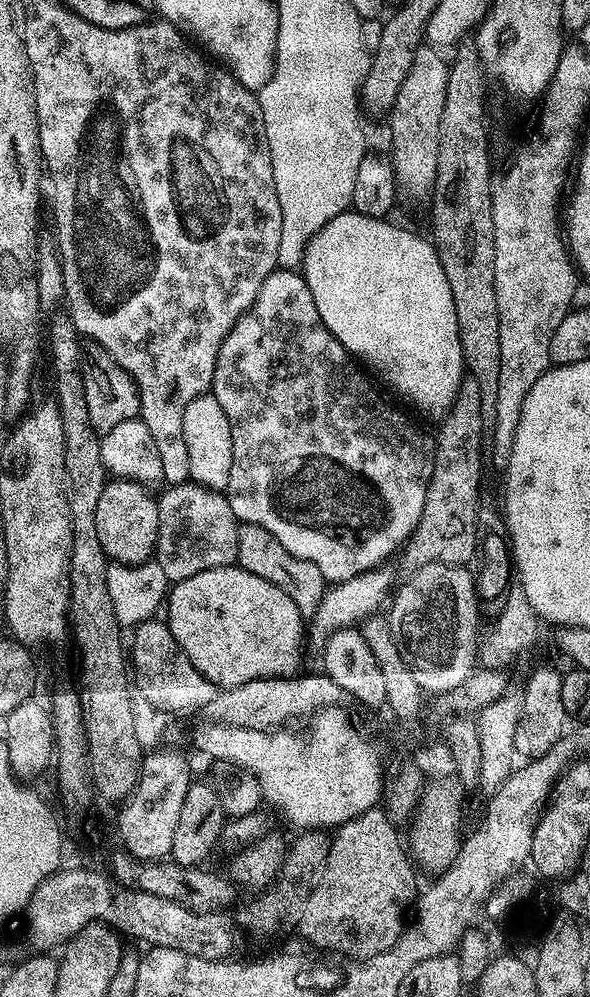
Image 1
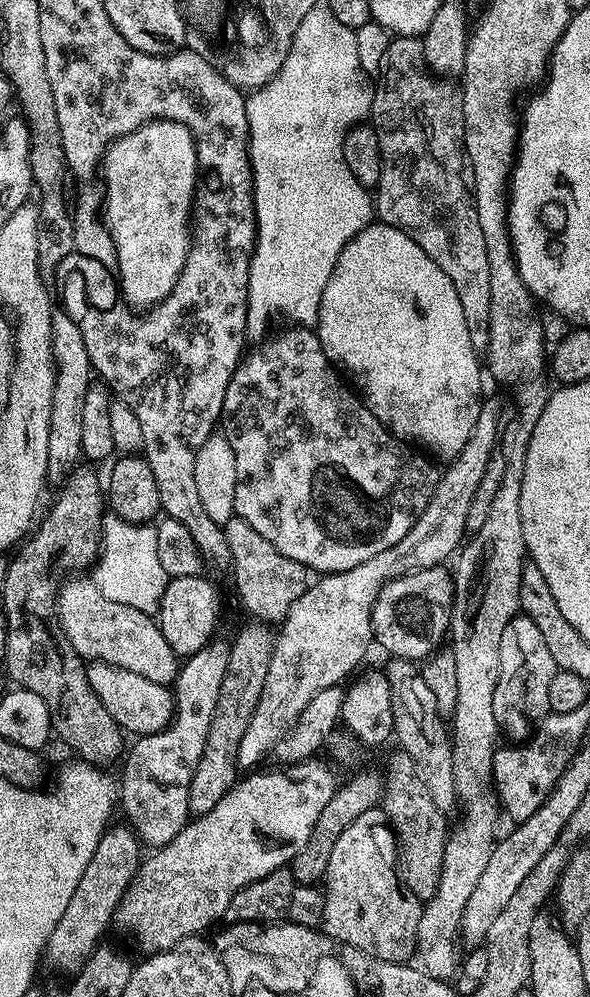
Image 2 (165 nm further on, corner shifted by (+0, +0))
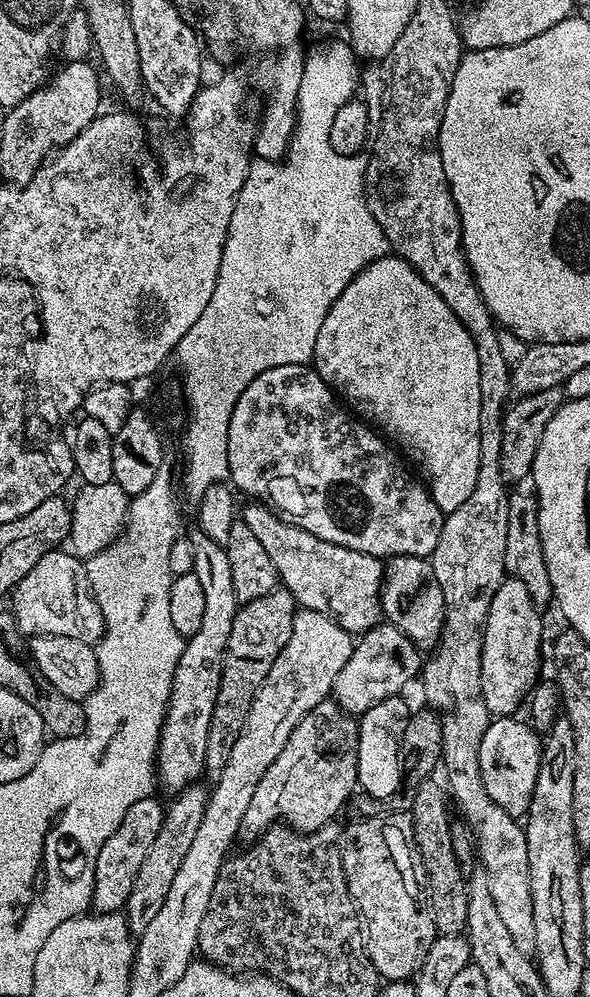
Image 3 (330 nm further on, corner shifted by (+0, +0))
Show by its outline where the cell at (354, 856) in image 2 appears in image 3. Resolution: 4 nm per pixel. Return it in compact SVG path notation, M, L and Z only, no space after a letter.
M381 815L360 818L357 824L345 827L342 832L342 862L348 889L352 901L362 921L364 942L368 950L370 962L376 967L385 981L393 980L411 981L420 971L422 962L426 962L426 954L430 954L430 946L438 935L436 927L432 924L432 917L422 910L422 904L416 901L416 880L412 876L403 876L414 864L414 848L410 843L410 836L396 824L384 820Z

